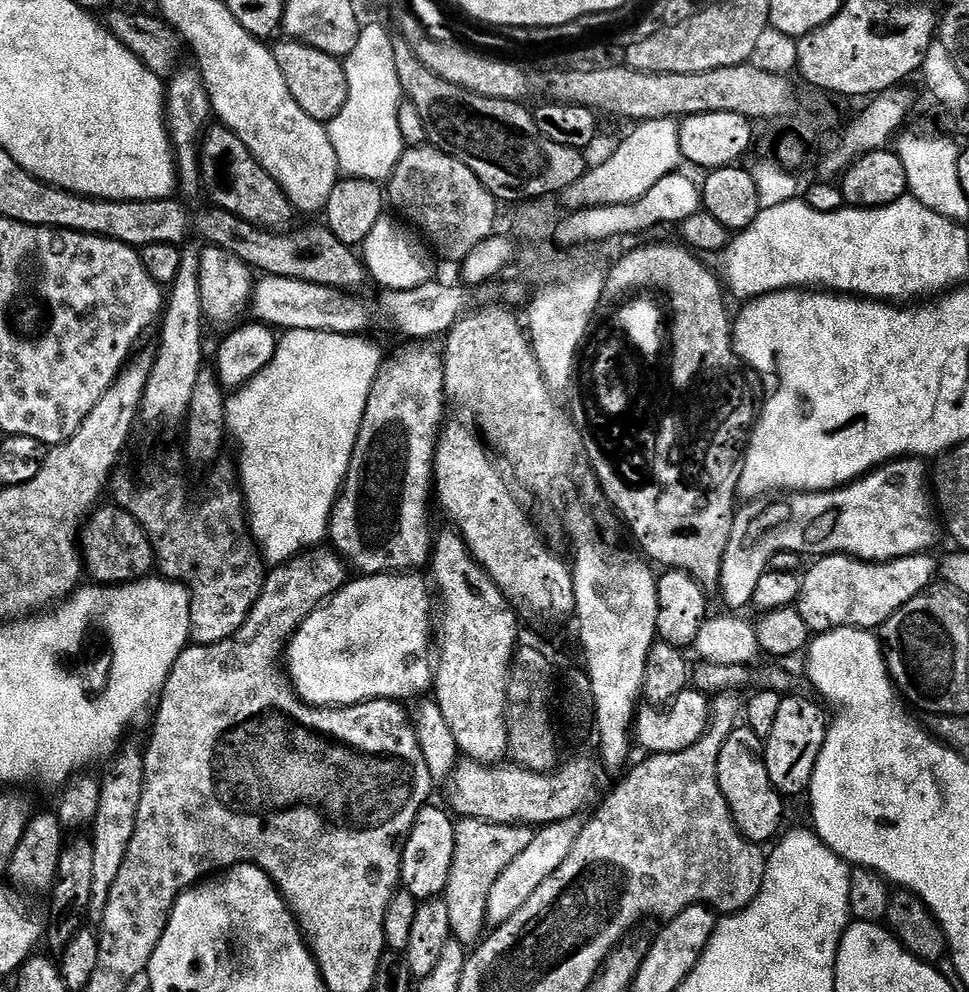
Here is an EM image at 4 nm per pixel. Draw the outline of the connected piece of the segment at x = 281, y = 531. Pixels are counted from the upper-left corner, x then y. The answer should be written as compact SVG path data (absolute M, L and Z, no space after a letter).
M294 329L285 331L279 337L276 352L272 355L272 361L268 363L257 374L254 379L249 380L242 388L237 388L227 397L224 406L224 423L227 435L236 443L240 451L240 484L239 491L242 493L244 507L246 509L246 528L254 539L260 543L264 551L263 559L269 565L279 566L285 560L291 560L293 556L300 555L309 546L316 546L325 539L326 531L329 529L329 516L333 504L347 477L348 467L351 462L351 454L355 448L356 438L359 434L360 423L363 421L363 411L366 410L367 396L370 394L371 386L376 375L380 372L382 355L368 340L363 340L363 335L344 335L342 333L315 332L314 330Z

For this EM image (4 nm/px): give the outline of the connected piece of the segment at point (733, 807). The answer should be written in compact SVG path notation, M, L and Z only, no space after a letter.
M750 733L748 742L740 740L744 748L744 762L734 764L734 774L728 772L724 766L724 786L719 786L722 796L726 798L728 809L735 820L736 828L745 840L755 844L763 844L773 837L775 839L779 833L779 826L782 820L784 808L782 806L783 797L780 792L773 787L770 771L763 759L756 754L754 745L759 743L759 737L755 733Z

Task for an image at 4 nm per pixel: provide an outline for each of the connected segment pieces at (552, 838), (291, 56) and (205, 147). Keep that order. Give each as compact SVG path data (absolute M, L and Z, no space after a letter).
M575 817L553 822L541 827L533 835L531 844L516 856L514 862L494 882L487 900L485 923L489 927L500 927L518 912L530 895L566 860L582 826Z
M284 38L277 48L271 49L270 60L275 68L282 70L282 78L286 80L286 87L294 102L298 102L298 106L302 106L302 110L306 110L310 118L327 122L338 115L346 100L348 87L344 77L344 65L337 57L317 48L310 48L301 40Z
M215 126L200 144L200 183L215 207L234 214L257 228L284 230L294 217L294 209L278 182L250 154L243 142L223 126Z

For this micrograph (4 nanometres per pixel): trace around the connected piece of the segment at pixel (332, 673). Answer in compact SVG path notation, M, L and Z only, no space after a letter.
M385 574L385 575L361 575L353 582L345 583L339 592L335 593L327 602L315 608L303 622L293 631L286 644L286 656L288 652L288 668L286 664L286 676L297 696L306 704L317 708L329 706L347 706L349 704L363 704L366 700L395 700L403 701L403 696L416 696L424 687L431 685L434 680L430 671L430 664L420 660L424 647L430 644L430 616L428 620L428 588L429 585L419 580L416 574Z

